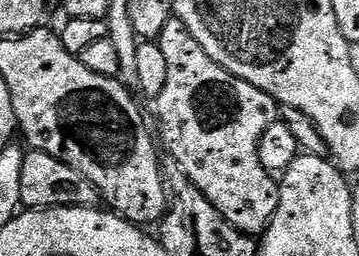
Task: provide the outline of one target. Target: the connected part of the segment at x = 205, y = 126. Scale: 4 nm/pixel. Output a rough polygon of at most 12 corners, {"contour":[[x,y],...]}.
{"contour":[[180,18],[154,101],[171,162],[227,223],[267,229],[260,160],[276,98],[208,56]]}

